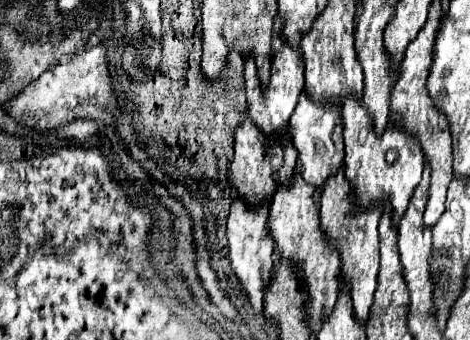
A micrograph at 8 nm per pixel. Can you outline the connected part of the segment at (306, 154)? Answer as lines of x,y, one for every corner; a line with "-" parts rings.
303,89
301,99
291,115
289,121
289,133
293,139
293,145
299,151
297,163
301,165
303,179
313,185
317,191
325,185
327,177
333,175
341,163
343,163
343,113
339,105
321,105
311,99
307,89

